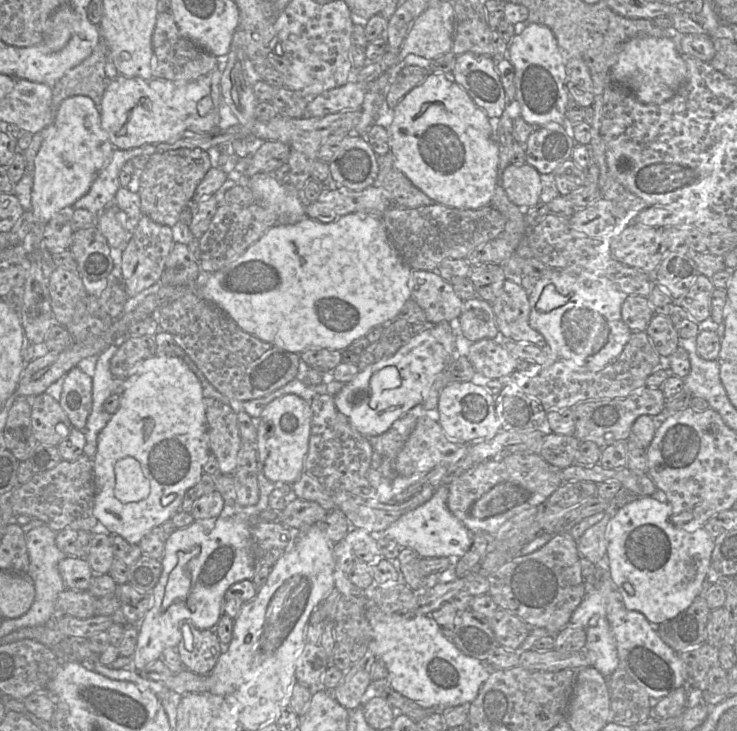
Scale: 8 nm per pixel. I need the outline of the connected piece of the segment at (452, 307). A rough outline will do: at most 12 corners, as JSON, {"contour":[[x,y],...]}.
{"contour":[[412,270],[411,299],[429,325],[457,321],[464,301],[438,271]]}

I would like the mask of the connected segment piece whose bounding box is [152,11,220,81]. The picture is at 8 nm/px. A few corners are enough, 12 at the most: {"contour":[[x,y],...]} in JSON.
{"contour":[[158,14],[154,78],[191,81],[220,63]]}

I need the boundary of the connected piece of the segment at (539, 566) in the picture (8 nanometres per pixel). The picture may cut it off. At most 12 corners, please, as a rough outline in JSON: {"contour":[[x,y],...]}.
{"contour":[[569,532],[487,574],[499,608],[557,634],[588,590]]}

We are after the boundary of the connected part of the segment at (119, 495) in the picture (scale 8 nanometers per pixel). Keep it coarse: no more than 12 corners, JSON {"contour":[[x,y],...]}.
{"contour":[[133,457],[118,460],[115,497],[122,503],[147,498],[151,487]]}

